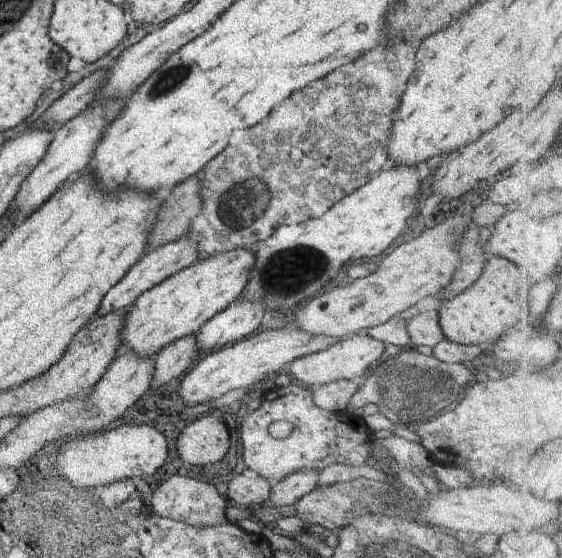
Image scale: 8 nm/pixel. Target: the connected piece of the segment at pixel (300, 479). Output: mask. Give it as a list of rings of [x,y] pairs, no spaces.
[[[304,468],[285,476],[276,485],[270,486],[266,503],[271,506],[292,506],[302,495],[314,489],[318,471]]]

